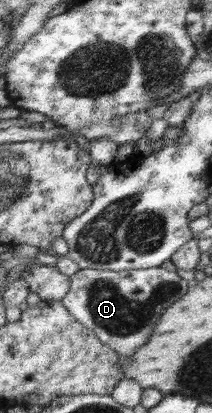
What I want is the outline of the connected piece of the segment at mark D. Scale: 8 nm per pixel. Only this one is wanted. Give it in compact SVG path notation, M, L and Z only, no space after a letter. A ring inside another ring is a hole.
M161 267L128 271L81 268L69 280L70 287L62 305L108 348L124 357L132 356L148 342L162 312L184 296L190 286L190 282L180 278L177 272Z

